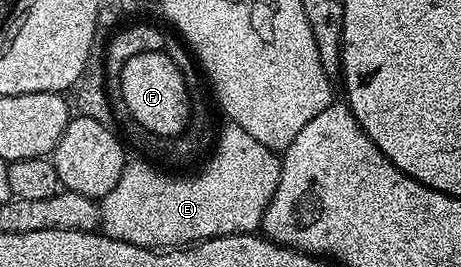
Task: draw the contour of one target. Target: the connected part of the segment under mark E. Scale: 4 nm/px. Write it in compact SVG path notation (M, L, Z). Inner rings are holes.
M231 124L225 127L224 131L222 129L219 131L214 149L207 155L208 163L189 178L179 178L176 174L163 174L162 171L155 170L148 160L129 161L122 176L118 176L118 184L110 188L105 198L99 199L100 226L103 233L114 240L129 242L147 250L162 250L183 248L218 236L259 231L266 208L278 188L280 158L277 151L266 148L266 144L258 144L258 140L250 136L250 132L242 132L242 128Z

